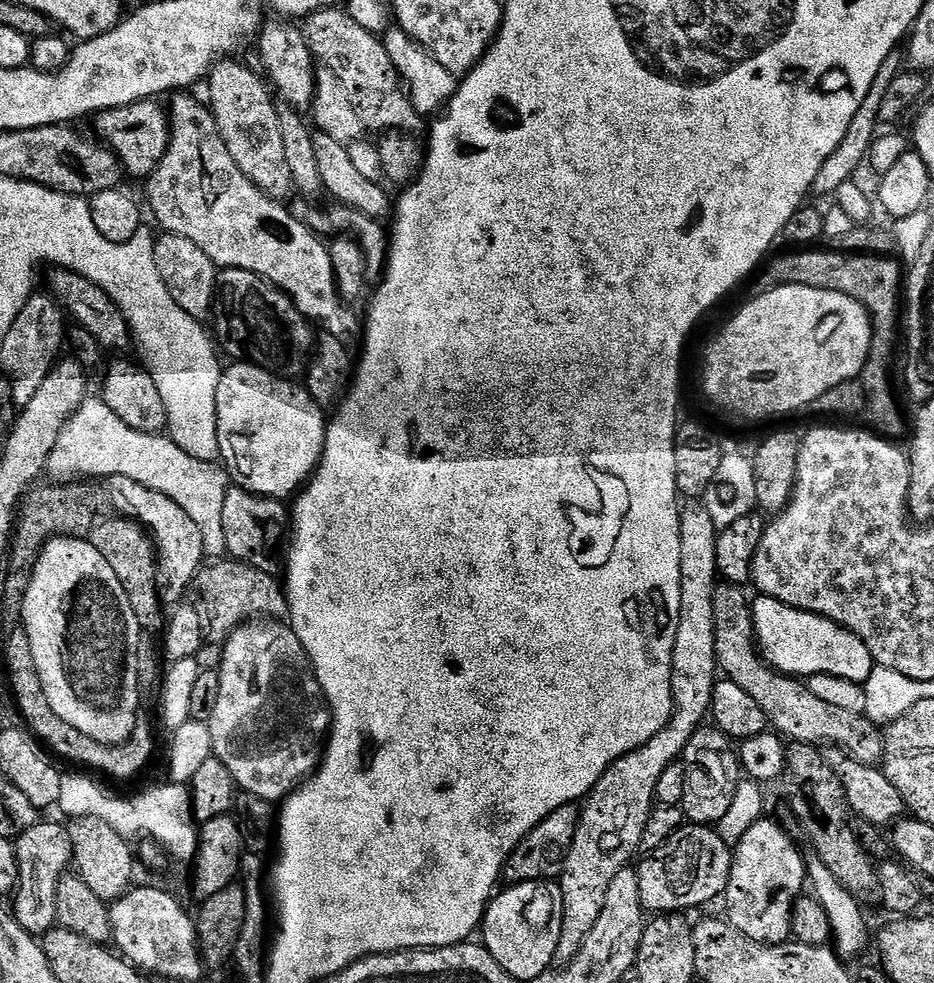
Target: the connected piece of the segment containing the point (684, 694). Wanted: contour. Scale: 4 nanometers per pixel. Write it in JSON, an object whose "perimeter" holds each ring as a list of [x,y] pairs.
{"perimeter":[[[688,502],[680,509],[680,533],[682,534],[682,606],[678,618],[678,634],[674,642],[672,655],[672,718],[667,726],[654,734],[642,747],[633,752],[619,756],[602,774],[602,778],[592,787],[582,804],[578,816],[576,837],[564,860],[563,869],[558,877],[558,883],[564,899],[563,932],[556,951],[557,959],[571,960],[581,948],[586,934],[594,928],[598,916],[606,903],[610,882],[617,877],[618,872],[633,860],[632,855],[641,851],[642,833],[646,830],[646,822],[656,804],[656,787],[658,778],[662,776],[666,766],[679,761],[684,754],[684,747],[690,738],[700,731],[702,725],[709,719],[712,711],[712,695],[718,679],[718,667],[715,654],[715,618],[714,596],[718,585],[716,569],[716,541],[718,529],[714,526],[714,518],[710,518],[710,510],[702,502]]]}

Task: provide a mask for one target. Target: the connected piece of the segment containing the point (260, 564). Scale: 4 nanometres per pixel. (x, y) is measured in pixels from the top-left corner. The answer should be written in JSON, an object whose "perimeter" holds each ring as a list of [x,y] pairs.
{"perimeter":[[[243,486],[229,487],[226,498],[222,502],[222,530],[226,530],[227,555],[233,559],[243,560],[245,564],[252,564],[264,572],[275,573],[276,567],[281,567],[282,556],[276,551],[285,547],[290,536],[290,508],[283,499],[275,496],[260,496]]]}

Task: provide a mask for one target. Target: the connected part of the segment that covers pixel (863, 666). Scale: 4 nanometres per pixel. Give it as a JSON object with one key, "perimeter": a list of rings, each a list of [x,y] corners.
{"perimeter":[[[757,595],[757,600],[751,601],[753,626],[755,639],[758,641],[759,651],[764,660],[778,672],[797,678],[817,676],[822,672],[836,676],[842,676],[847,680],[853,680],[856,684],[865,685],[874,667],[874,661],[870,650],[856,636],[853,636],[847,628],[841,628],[833,620],[819,616],[813,612],[803,612],[797,608],[791,608],[781,600],[775,600],[773,596]]]}

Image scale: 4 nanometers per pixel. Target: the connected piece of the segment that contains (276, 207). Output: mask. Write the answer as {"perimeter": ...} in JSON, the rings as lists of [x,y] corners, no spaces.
{"perimeter":[[[188,94],[171,97],[172,108],[167,109],[171,140],[160,164],[146,180],[148,204],[152,207],[157,222],[161,224],[161,229],[182,234],[190,238],[190,242],[202,246],[217,269],[250,270],[264,280],[277,284],[291,296],[303,316],[324,326],[323,331],[327,335],[338,338],[346,345],[351,345],[352,340],[359,341],[362,336],[361,317],[359,320],[355,310],[344,305],[344,300],[336,289],[336,268],[332,265],[332,256],[328,253],[327,246],[323,244],[325,241],[311,227],[296,219],[279,199],[273,199],[265,193],[239,168],[223,134],[219,132],[211,107],[203,99],[200,101],[196,96],[184,95]]]}

